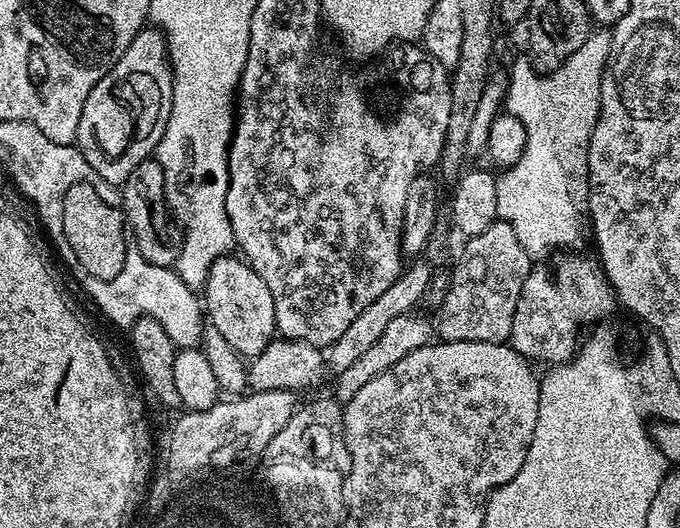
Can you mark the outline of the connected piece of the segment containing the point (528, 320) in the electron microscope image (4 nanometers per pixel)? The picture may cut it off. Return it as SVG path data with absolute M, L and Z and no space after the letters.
M572 256L557 270L556 276L551 276L544 266L533 267L522 282L518 306L514 306L512 349L529 362L545 360L548 366L565 364L578 347L580 327L587 320L603 321L600 319L610 315L615 308L618 308L616 291L600 267L599 259Z

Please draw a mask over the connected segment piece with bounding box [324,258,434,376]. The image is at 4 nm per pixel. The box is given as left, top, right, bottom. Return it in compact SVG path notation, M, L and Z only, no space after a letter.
M415 259L412 265L407 265L406 269L401 271L400 276L391 284L390 289L386 290L381 297L376 298L362 313L358 314L357 318L346 328L346 331L335 343L329 345L329 348L324 354L324 366L331 375L336 375L352 366L354 362L362 358L367 350L377 342L379 335L383 330L386 330L387 323L391 319L400 317L406 312L413 311L416 304L421 300L422 296L426 296L431 289L431 283L434 279L434 268L426 261L426 259Z

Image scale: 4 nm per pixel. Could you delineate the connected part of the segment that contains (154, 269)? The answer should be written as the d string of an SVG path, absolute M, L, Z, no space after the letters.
M136 242L122 244L122 246L132 248L126 250L130 258L141 258L140 262L136 262L138 266L130 266L134 270L128 270L126 274L114 274L112 282L106 288L102 286L102 282L84 276L84 272L71 272L71 279L100 307L101 314L110 323L128 330L144 316L149 316L162 326L162 330L166 330L166 334L170 334L177 349L197 347L203 341L206 327L206 312L202 307L201 297L193 289L188 288L186 282L182 282L182 278L172 268L154 266L146 262Z

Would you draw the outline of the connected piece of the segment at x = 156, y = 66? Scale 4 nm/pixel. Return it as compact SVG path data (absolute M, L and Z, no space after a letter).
M145 26L134 42L126 46L126 54L90 90L90 98L82 106L82 118L78 118L75 145L103 180L123 185L130 170L155 153L166 130L171 105L172 66L168 62L168 44L159 28Z

